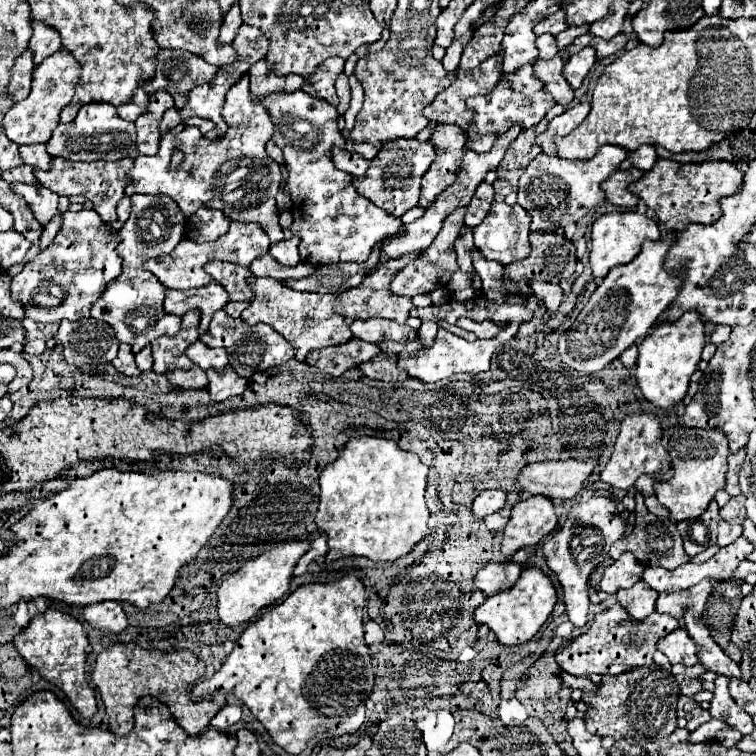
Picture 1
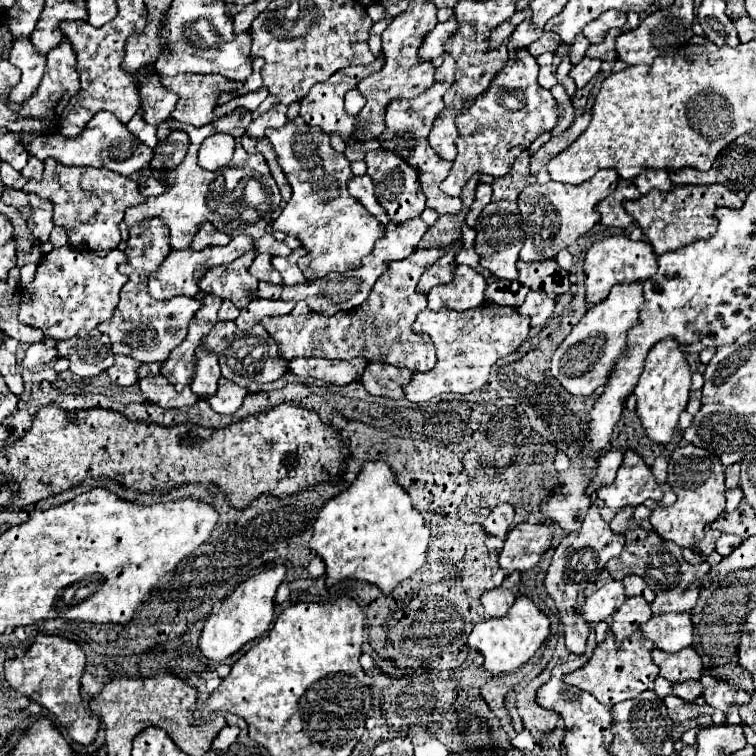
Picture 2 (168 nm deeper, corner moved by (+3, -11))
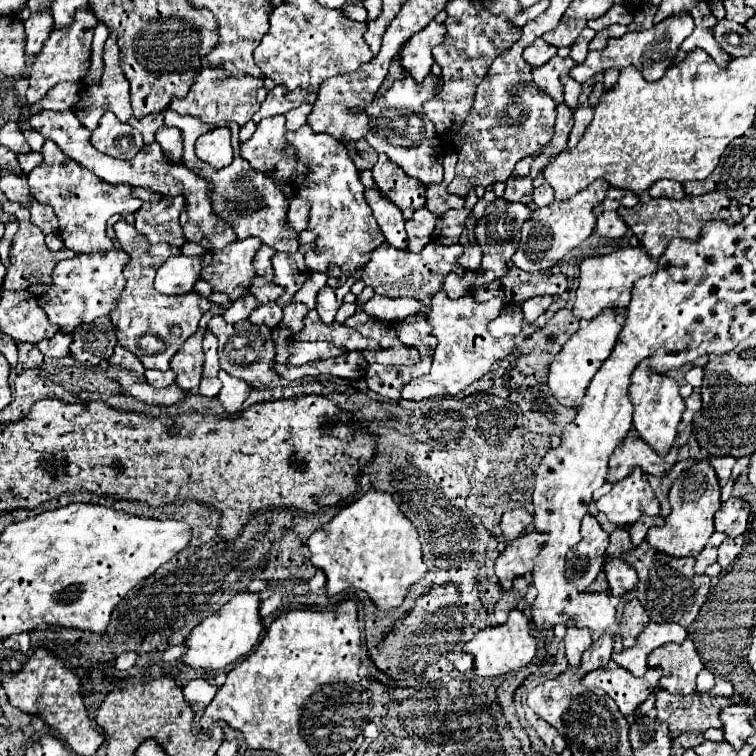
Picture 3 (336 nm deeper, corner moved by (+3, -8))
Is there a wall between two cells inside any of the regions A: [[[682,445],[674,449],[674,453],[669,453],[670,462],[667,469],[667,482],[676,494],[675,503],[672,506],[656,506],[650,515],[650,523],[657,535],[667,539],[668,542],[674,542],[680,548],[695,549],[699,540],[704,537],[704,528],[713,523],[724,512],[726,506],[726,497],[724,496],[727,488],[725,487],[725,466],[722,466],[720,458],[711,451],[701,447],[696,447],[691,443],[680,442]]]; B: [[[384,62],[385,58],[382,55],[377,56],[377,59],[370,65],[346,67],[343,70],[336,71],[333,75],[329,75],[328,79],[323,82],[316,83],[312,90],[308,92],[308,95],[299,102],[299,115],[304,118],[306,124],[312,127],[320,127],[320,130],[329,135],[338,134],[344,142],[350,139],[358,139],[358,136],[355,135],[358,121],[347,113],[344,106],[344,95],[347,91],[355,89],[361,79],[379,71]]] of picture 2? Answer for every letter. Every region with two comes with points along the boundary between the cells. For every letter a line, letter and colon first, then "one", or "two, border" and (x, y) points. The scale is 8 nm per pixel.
A: one
B: one

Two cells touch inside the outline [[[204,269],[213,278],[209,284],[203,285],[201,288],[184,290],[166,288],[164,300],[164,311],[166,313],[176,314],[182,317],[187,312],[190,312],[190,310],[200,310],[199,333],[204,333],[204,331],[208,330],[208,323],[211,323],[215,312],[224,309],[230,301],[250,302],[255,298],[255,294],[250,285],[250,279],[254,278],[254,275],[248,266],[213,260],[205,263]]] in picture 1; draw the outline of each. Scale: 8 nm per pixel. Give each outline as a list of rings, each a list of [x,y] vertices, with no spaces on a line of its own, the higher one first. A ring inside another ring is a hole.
[[[213,260],[205,263],[204,269],[212,280],[222,284],[230,293],[230,301],[250,302],[255,298],[250,285],[254,275],[248,266]]]
[[[211,280],[209,284],[191,289],[169,289],[166,288],[164,300],[164,311],[166,313],[184,316],[190,310],[200,310],[201,318],[199,333],[208,330],[208,323],[211,323],[215,312],[222,310],[230,303],[230,293],[222,284]]]

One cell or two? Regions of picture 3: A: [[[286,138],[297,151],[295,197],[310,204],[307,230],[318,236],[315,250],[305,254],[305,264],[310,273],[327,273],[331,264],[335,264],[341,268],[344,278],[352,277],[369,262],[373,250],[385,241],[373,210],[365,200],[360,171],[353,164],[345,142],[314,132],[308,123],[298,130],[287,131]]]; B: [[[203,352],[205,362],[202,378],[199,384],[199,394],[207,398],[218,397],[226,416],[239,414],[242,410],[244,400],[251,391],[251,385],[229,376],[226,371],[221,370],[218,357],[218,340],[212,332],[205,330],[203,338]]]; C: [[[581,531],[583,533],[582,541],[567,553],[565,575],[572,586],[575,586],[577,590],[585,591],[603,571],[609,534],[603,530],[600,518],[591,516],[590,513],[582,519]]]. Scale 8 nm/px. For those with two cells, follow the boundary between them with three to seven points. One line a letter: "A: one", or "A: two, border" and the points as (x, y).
A: one
B: two, border (220, 368), (217, 377), (221, 387), (217, 396)
C: one

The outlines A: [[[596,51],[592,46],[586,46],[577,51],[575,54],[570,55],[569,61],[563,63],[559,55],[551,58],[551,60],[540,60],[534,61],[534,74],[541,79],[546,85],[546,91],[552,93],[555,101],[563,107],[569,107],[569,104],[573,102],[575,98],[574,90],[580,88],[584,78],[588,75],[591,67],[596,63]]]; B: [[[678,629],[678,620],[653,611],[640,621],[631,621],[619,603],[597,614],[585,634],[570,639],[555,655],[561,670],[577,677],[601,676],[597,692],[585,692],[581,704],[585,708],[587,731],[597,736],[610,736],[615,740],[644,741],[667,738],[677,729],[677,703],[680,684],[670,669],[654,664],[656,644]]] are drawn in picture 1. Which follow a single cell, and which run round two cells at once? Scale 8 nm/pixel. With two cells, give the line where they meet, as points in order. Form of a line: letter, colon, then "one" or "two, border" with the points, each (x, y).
A: two, border (564, 63), (562, 74), (573, 90)
B: two, border (653, 664), (635, 667), (622, 674), (606, 674), (601, 677)

